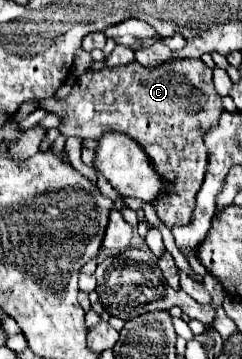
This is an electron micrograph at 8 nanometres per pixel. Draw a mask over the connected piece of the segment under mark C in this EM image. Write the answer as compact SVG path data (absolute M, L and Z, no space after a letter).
M174 58L168 62L162 62L160 66L148 68L142 66L140 62L130 62L124 66L114 66L114 68L104 68L100 72L88 70L84 72L76 84L72 86L72 92L66 100L56 100L48 98L42 100L42 108L58 114L62 118L60 122L60 132L64 136L78 136L78 138L100 138L106 132L124 132L136 142L142 142L146 146L150 160L158 164L158 170L168 178L176 182L174 194L160 198L154 202L156 212L160 220L172 228L176 224L188 224L194 212L194 200L196 192L200 190L204 182L204 174L208 168L208 148L204 146L204 134L218 124L220 112L222 112L222 96L216 92L214 82L212 82L212 70L202 62L202 60L182 60Z

